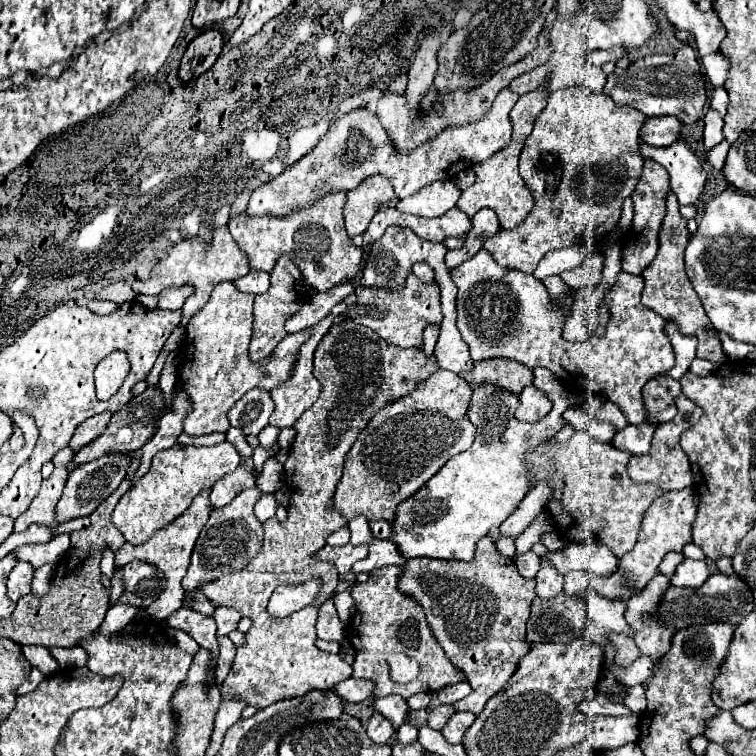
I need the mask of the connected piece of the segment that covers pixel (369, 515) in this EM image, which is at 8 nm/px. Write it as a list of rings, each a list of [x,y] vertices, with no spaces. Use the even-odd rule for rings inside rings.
[[[440,369],[428,381],[424,381],[414,393],[398,399],[396,403],[376,413],[346,455],[344,475],[332,497],[332,509],[346,519],[364,515],[368,521],[378,521],[378,519],[394,521],[396,507],[402,501],[412,497],[432,475],[436,475],[444,467],[444,463],[450,457],[472,447],[476,429],[466,415],[470,399],[472,399],[472,387],[456,373]]]

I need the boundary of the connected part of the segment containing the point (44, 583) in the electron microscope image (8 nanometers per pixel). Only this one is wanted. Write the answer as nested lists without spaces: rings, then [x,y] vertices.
[[[42,565],[40,569],[36,569],[34,581],[32,581],[32,593],[38,599],[42,599],[50,591],[50,587],[52,587],[52,573],[54,573],[52,565]]]

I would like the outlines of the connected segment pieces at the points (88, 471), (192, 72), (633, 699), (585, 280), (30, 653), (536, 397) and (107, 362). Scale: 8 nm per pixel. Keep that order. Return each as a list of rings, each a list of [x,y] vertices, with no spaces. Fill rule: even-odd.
[[[122,453],[104,455],[96,461],[90,461],[90,463],[76,467],[66,481],[62,499],[58,501],[58,507],[56,507],[58,519],[68,521],[68,519],[74,519],[74,517],[90,515],[98,507],[100,501],[104,501],[110,493],[114,493],[114,489],[120,485],[120,481],[126,475],[126,467],[128,467],[128,455],[122,455]]]
[[[206,29],[202,31],[186,49],[182,63],[180,63],[180,71],[178,71],[178,79],[180,83],[188,83],[190,79],[200,77],[202,73],[206,73],[214,61],[220,57],[224,47],[224,37],[218,29]]]
[[[641,685],[630,687],[624,704],[636,714],[642,714],[646,711],[647,700],[645,689]]]
[[[590,253],[584,265],[580,265],[580,269],[564,271],[560,273],[560,277],[568,287],[590,287],[602,281],[602,269],[604,269],[604,257],[600,253]]]
[[[24,645],[24,647],[22,647],[22,651],[24,651],[26,659],[32,663],[32,667],[40,669],[46,677],[60,669],[58,661],[50,655],[48,647],[44,647],[44,645]]]
[[[528,385],[520,393],[520,407],[516,409],[516,419],[526,423],[536,423],[550,413],[550,407],[552,403],[546,399],[546,395],[534,385]]]
[[[116,351],[110,357],[102,359],[96,367],[96,393],[102,401],[110,399],[124,383],[126,375],[128,375],[130,363],[128,357],[124,357],[124,353]]]

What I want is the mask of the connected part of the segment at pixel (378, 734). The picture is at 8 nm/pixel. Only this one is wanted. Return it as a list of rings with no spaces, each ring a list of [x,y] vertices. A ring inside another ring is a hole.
[[[374,713],[366,725],[366,731],[368,731],[368,737],[374,741],[374,743],[388,743],[390,737],[394,735],[394,727],[392,723],[380,715],[380,713]]]

